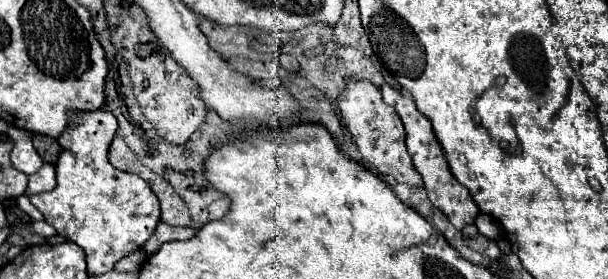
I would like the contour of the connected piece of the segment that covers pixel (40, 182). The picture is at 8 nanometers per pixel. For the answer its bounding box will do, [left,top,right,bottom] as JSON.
[28,162,56,194]

